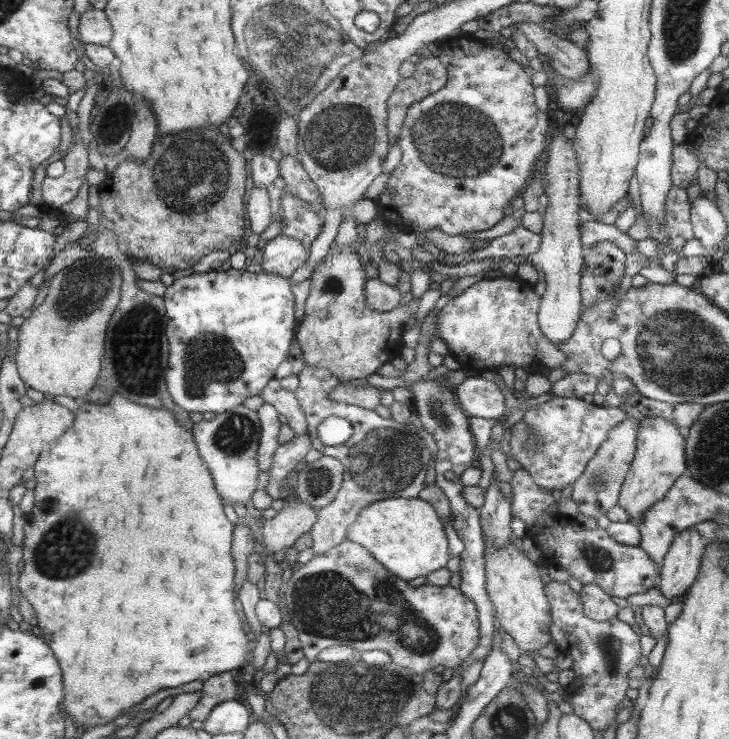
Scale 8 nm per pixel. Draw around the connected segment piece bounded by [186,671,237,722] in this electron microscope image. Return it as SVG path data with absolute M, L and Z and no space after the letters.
M229 671L215 674L202 683L199 701L186 714L191 721L199 720L199 722L203 722L209 716L209 711L215 708L215 705L233 700L235 694L237 694L235 692L236 682L234 682Z

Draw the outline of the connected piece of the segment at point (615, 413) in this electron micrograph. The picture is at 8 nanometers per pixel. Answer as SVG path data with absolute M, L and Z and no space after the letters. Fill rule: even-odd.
M551 395L547 402L523 412L517 423L512 425L508 453L528 471L537 486L559 493L567 484L577 480L613 426L623 420L625 413L619 407L597 406L582 399ZM529 437L533 437L531 448L525 446Z

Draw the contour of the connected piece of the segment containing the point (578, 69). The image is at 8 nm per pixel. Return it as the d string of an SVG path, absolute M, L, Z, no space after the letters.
M525 21L515 23L514 26L531 44L534 44L541 56L549 60L551 70L561 77L577 79L585 71L589 71L586 51L575 46L573 42L553 35L540 23Z

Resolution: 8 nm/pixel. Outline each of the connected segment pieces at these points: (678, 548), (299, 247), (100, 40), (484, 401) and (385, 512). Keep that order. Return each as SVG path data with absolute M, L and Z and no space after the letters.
M687 528L672 540L661 562L657 589L666 599L684 597L700 572L706 544L695 529Z
M274 238L261 249L261 269L266 274L289 277L308 258L308 250L297 239Z
M89 8L78 19L79 38L84 44L107 45L112 30L103 10Z
M477 374L466 377L453 393L456 403L468 417L499 419L505 412L499 388L487 380L481 380Z
M387 498L362 510L349 525L345 539L360 543L369 554L397 578L405 581L445 568L447 538L431 503L417 498Z

